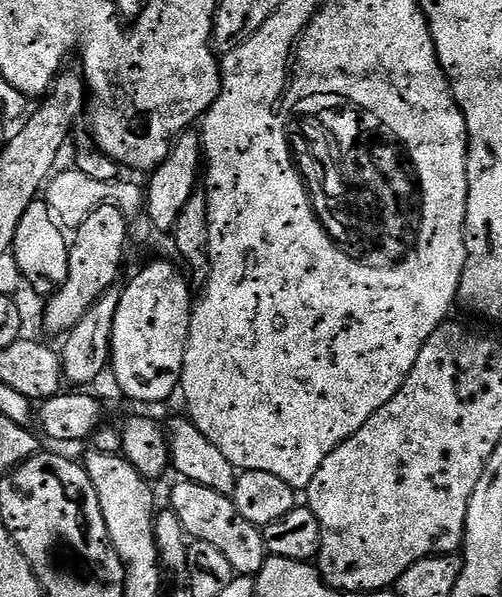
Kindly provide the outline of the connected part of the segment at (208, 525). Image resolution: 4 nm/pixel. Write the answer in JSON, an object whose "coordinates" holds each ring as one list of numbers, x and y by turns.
{"coordinates":[[189,481,178,482,182,483,176,484,171,489,168,507,169,510,174,511,185,534,191,540,216,545,238,575,257,576,259,569,268,558,262,528,240,517,240,509,236,509,231,496,216,493,216,489,208,489,204,485,196,485]]}

